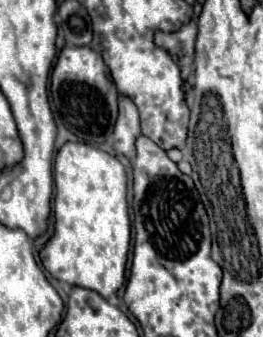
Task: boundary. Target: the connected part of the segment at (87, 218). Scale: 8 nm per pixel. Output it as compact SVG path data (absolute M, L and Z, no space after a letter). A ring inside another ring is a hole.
M66 143L54 161L54 235L40 251L44 269L58 281L66 281L72 287L84 287L100 293L104 299L114 295L124 283L124 269L130 247L130 217L126 201L126 169L124 165L86 143Z

